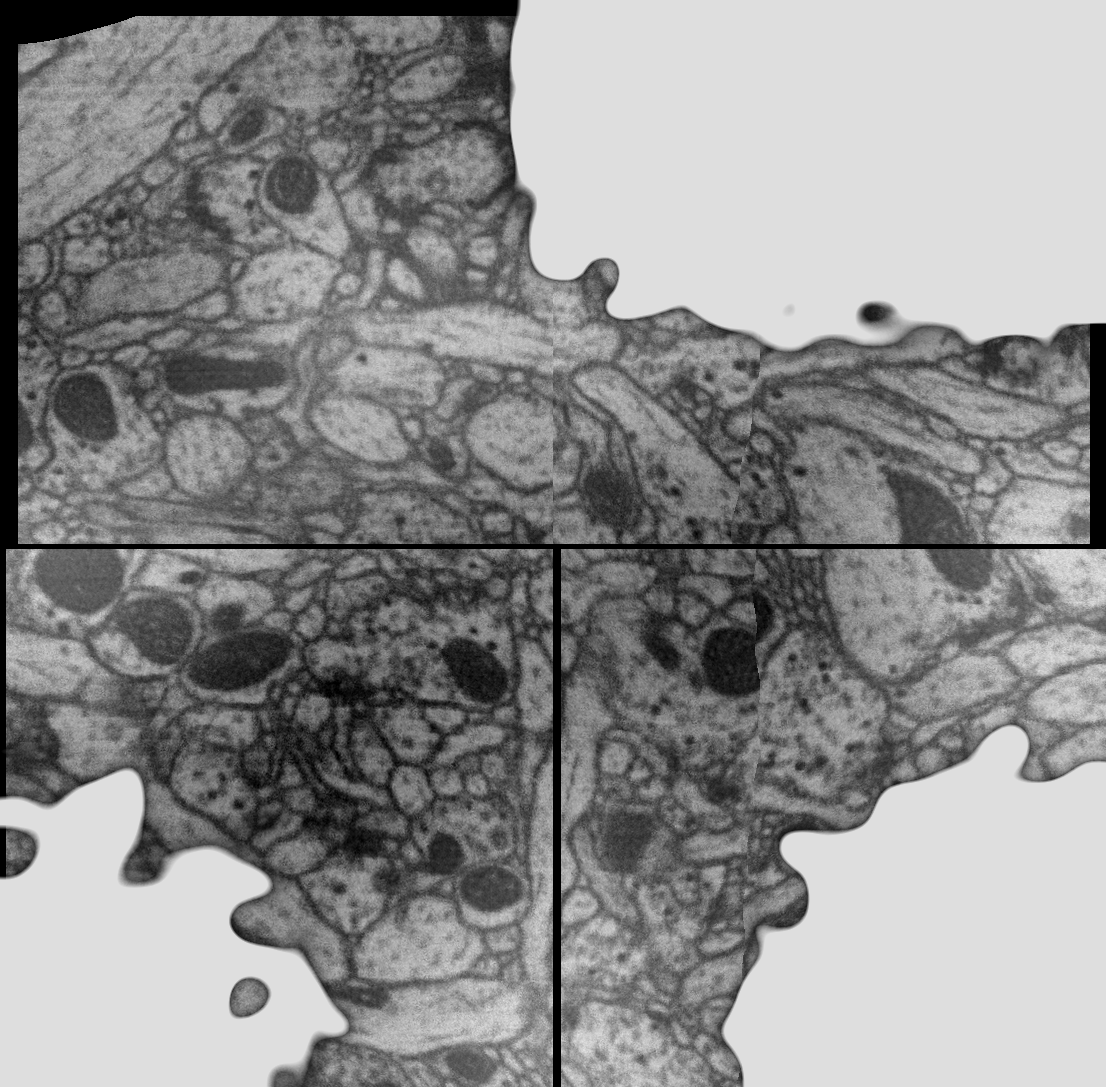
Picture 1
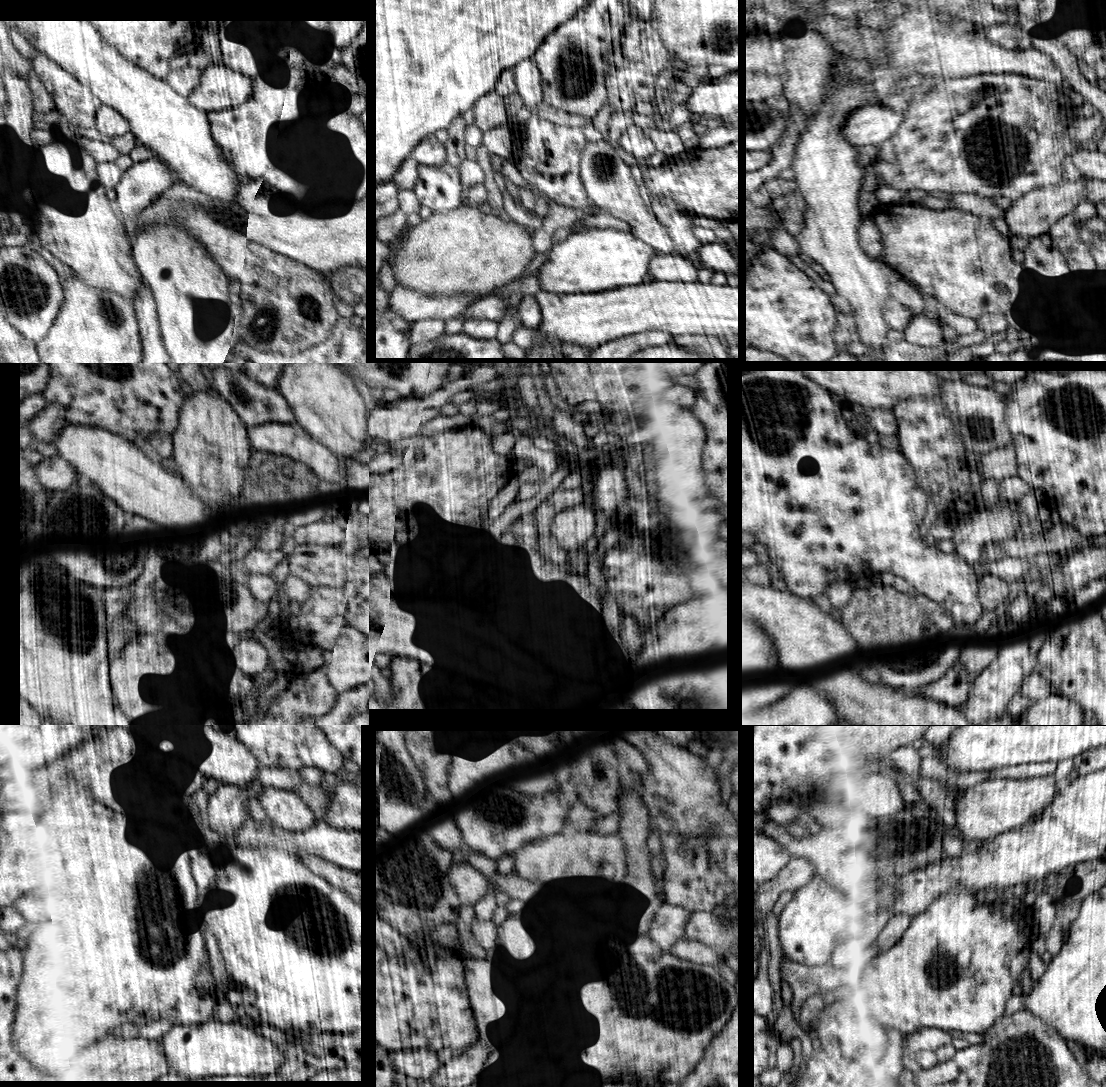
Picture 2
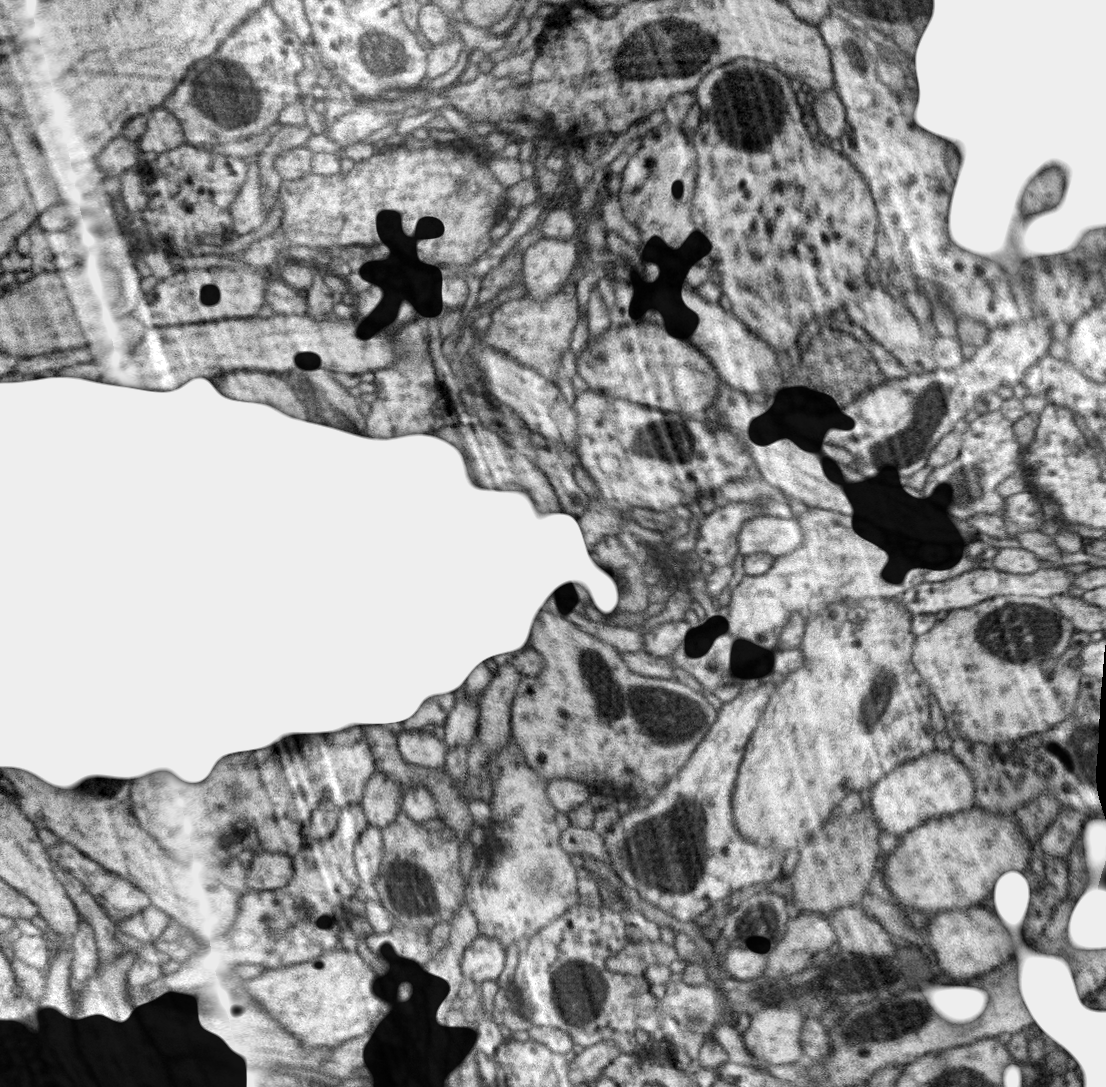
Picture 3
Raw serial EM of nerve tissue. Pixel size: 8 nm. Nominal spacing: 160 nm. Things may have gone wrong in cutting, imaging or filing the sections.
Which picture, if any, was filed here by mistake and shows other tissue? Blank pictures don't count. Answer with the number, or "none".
none

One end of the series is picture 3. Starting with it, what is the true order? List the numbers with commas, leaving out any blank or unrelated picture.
3, 2, 1

